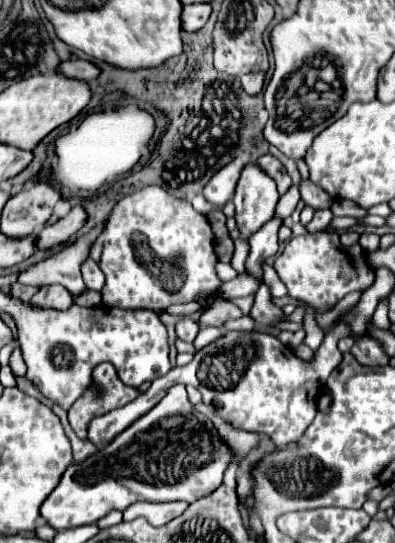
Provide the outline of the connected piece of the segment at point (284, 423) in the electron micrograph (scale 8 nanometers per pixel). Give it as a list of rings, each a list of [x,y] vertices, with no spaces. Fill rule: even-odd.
[[[340,323],[336,325],[326,337],[320,349],[316,351],[314,359],[310,363],[298,359],[288,347],[284,347],[274,335],[252,331],[252,333],[226,333],[212,345],[200,349],[194,359],[184,365],[168,371],[164,377],[156,379],[150,389],[142,395],[138,395],[132,403],[112,409],[110,413],[104,413],[100,417],[94,417],[88,425],[88,439],[96,443],[96,447],[104,447],[112,437],[122,433],[126,427],[130,427],[136,419],[140,419],[144,413],[148,413],[154,407],[154,397],[164,397],[166,391],[176,385],[194,385],[208,407],[212,407],[218,415],[228,419],[232,425],[252,431],[252,433],[264,433],[272,437],[276,445],[288,445],[302,437],[306,427],[312,423],[316,415],[316,403],[318,393],[326,385],[326,381],[332,371],[340,365],[342,353],[338,351],[336,343],[338,339],[350,335],[350,327]],[[224,353],[238,353],[238,361],[228,359]]]

